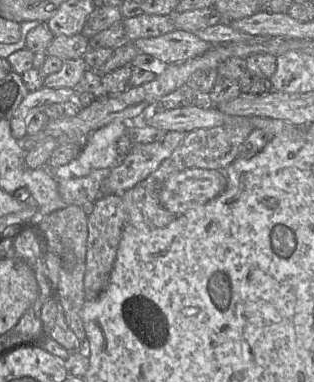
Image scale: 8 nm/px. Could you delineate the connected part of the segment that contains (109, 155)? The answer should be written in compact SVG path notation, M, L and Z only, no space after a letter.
M115 120L94 131L87 139L80 155L54 171L57 180L85 177L91 172L113 168L121 157L117 151L118 139L127 133L129 122Z

